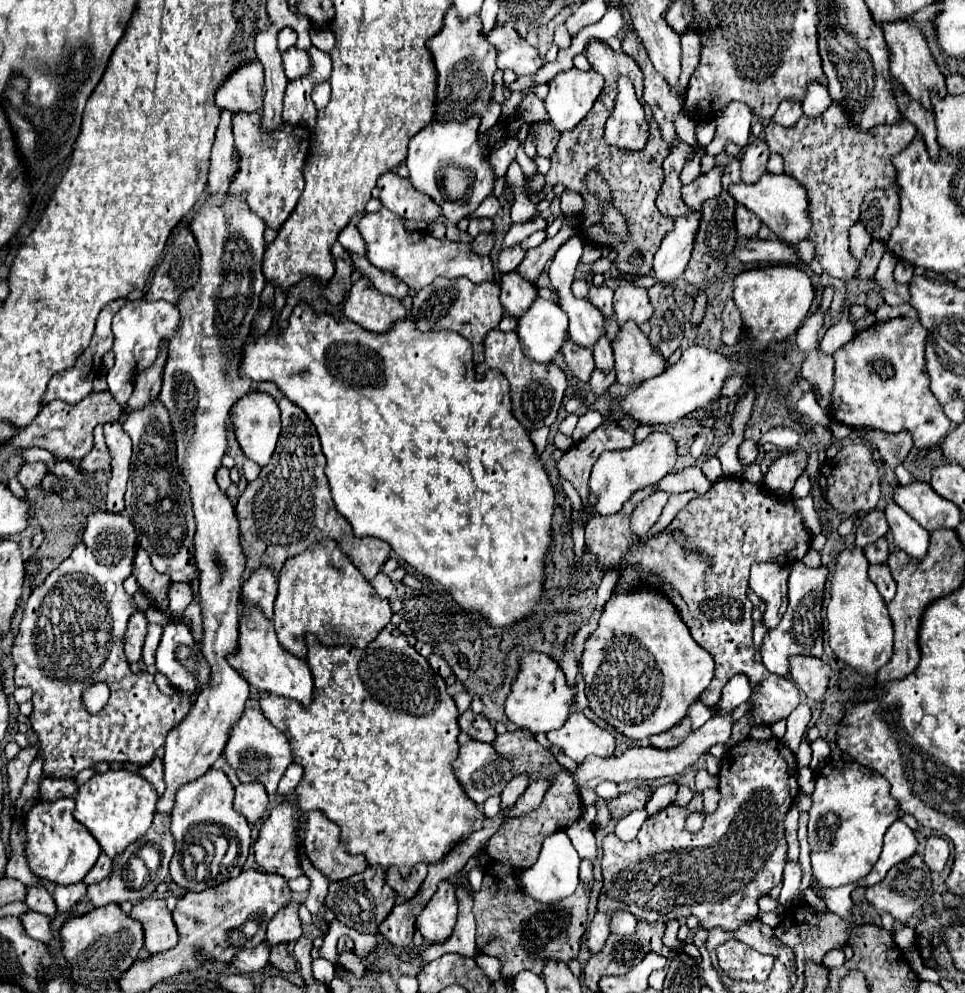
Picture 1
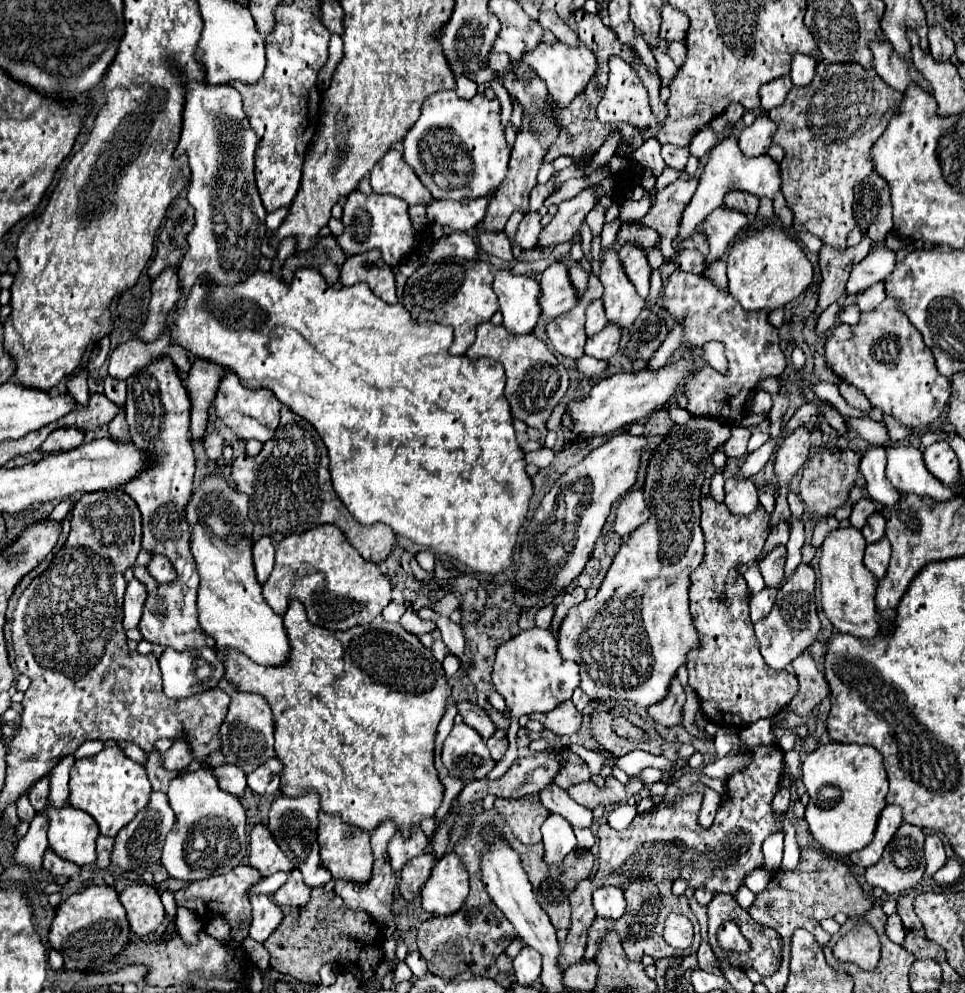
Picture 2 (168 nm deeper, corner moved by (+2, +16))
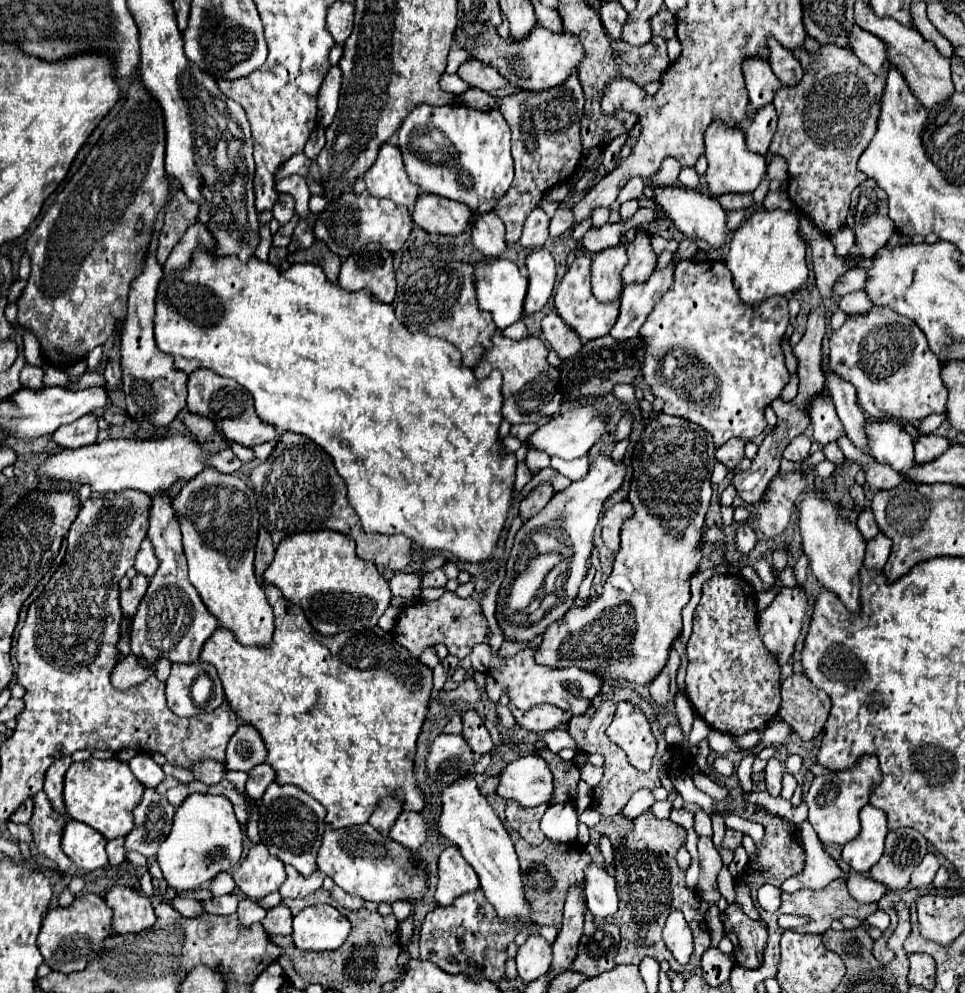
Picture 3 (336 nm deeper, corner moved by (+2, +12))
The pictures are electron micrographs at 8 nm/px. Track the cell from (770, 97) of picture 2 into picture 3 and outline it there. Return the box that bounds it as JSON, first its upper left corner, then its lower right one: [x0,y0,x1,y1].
[742,56,782,110]

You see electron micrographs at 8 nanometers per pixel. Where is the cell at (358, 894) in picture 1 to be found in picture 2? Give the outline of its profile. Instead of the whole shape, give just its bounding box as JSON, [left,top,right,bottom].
[334,824,396,936]

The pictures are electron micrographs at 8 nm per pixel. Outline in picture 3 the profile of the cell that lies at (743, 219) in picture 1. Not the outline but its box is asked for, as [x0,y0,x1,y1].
[718,194,752,212]

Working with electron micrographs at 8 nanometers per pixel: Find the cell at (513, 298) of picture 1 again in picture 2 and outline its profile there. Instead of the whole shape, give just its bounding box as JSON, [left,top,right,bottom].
[478,226,514,262]

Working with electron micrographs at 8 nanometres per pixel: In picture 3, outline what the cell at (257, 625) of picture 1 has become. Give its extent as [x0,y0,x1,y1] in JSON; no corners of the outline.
[172,472,274,646]

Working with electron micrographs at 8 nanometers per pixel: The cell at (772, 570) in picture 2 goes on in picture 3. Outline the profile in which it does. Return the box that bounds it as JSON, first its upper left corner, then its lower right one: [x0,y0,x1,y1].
[772,550,788,574]

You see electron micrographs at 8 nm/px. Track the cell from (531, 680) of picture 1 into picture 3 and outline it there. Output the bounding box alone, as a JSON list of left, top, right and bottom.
[470,644,602,716]

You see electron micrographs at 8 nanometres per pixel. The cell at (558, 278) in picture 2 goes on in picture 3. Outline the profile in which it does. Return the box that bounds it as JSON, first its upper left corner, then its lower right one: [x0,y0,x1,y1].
[524,248,554,316]

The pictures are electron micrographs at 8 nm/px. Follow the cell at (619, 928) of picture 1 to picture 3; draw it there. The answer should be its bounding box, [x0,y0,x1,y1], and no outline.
[584,864,618,918]

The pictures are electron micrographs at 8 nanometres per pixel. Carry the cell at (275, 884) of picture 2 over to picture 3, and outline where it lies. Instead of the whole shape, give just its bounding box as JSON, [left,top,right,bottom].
[202,894,238,914]

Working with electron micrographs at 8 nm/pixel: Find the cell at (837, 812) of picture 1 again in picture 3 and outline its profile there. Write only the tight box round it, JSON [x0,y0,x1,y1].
[806,756,880,844]

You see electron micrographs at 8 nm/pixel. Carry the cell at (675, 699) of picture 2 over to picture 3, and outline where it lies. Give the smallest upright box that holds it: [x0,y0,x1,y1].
[650,648,680,704]

